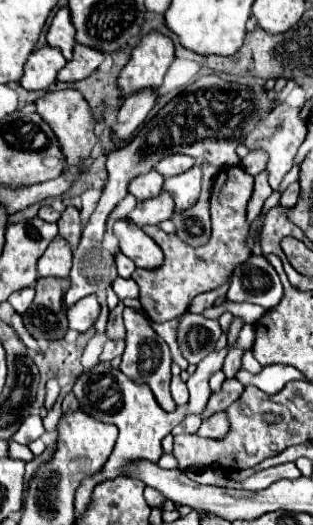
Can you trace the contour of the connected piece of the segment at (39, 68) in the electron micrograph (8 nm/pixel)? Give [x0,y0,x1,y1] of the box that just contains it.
[21,45,65,91]

